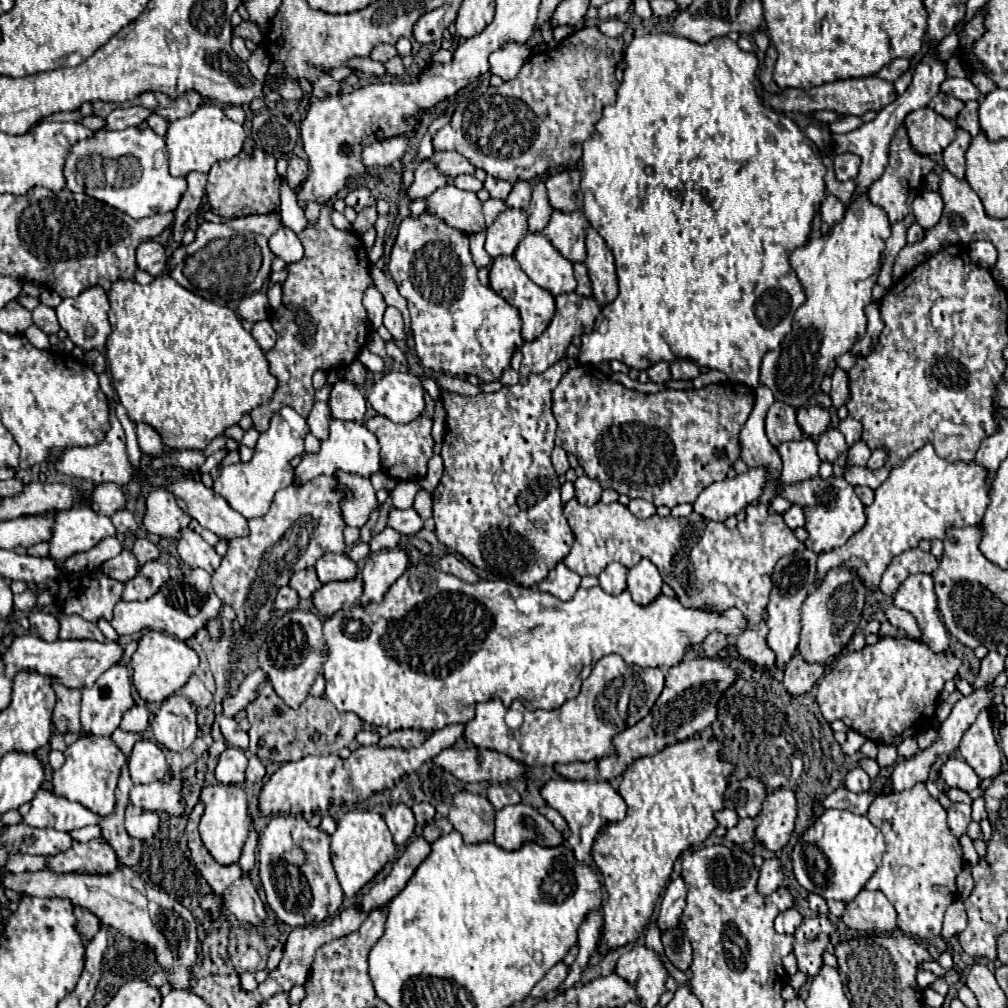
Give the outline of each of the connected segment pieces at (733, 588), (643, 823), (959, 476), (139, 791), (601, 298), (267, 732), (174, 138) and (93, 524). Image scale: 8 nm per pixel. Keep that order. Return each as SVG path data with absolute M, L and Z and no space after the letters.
M759 386L755 390L755 408L741 430L741 460L749 468L767 468L767 488L763 488L759 504L747 506L743 522L735 528L727 528L723 522L707 520L695 512L685 518L661 518L655 514L639 520L619 502L581 506L577 500L569 500L563 514L575 534L575 544L563 560L565 566L579 576L599 576L611 562L633 568L641 558L649 558L685 608L703 608L715 614L723 614L727 608L739 608L747 620L747 628L757 628L769 604L775 564L779 558L805 548L805 544L795 538L795 532L787 528L783 516L769 512L775 496L775 480L781 472L779 452L765 436L765 414L773 400L773 392L767 386Z
M683 740L673 746L663 748L655 756L645 756L635 760L621 776L621 784L617 788L619 796L623 796L627 804L627 816L619 822L611 822L599 830L595 844L591 848L591 856L595 866L603 876L603 888L607 892L607 900L603 902L603 934L597 946L599 954L607 954L619 946L635 942L641 930L647 926L653 908L669 882L673 862L677 856L701 842L717 828L717 820L713 814L723 810L723 792L727 788L727 776L733 772L733 766L719 760L721 744L717 740Z
M925 444L901 466L893 468L889 478L875 490L875 502L865 508L865 526L851 536L843 546L817 556L817 578L821 584L823 576L837 566L853 570L865 584L867 590L877 590L887 564L901 552L915 548L919 540L945 538L947 528L975 526L981 522L989 504L989 482L987 472L975 462L947 462L937 456L931 444Z
M169 778L151 784L133 786L129 792L131 806L149 808L149 810L165 810L167 814L183 814L183 798L181 798L181 780Z
M587 226L587 260L585 266L589 270L589 278L593 284L595 300L605 306L617 296L617 276L615 276L615 260L613 252L605 244L605 240L595 232L595 228Z
M263 684L261 692L255 702L247 706L247 718L251 722L249 728L249 752L259 756L261 760L271 760L271 762L291 762L291 760L301 760L303 756L315 754L315 756L327 756L335 754L339 748L349 746L351 740L355 740L355 734L361 728L359 716L353 712L339 712L327 698L313 698L309 696L299 710L289 708L275 696L275 690L271 684Z
M203 104L195 114L171 122L165 134L165 142L167 142L167 152L169 152L171 176L187 176L193 170L209 172L213 162L237 156L245 142L245 130L241 124L229 120L219 106Z
M71 508L55 518L53 538L49 542L49 554L57 560L81 554L97 546L103 538L115 536L111 518L95 514L91 508Z

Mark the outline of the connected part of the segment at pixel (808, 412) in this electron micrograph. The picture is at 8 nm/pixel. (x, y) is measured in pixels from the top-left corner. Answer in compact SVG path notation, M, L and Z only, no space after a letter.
M803 406L797 410L797 424L811 438L821 436L829 428L829 422L829 412L821 406Z

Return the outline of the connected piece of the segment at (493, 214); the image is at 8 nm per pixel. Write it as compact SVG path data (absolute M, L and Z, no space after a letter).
M489 198L487 202L483 202L483 214L485 214L485 222L487 226L493 224L493 220L505 210L505 202L503 200L495 200L495 198Z

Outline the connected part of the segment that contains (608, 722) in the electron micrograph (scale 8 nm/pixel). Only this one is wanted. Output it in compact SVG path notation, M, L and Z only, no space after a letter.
M609 654L603 656L591 676L587 680L583 680L581 692L577 698L567 700L563 706L555 708L555 710L533 710L527 712L523 710L523 724L519 730L511 730L505 724L505 712L507 708L503 706L501 700L489 700L485 704L477 704L475 706L475 718L471 722L465 724L465 732L463 738L477 746L477 748L489 748L489 750L497 750L497 752L505 752L507 756L525 762L527 766L555 766L555 764L569 764L569 762L589 762L595 758L605 758L609 754L613 754L613 736L623 732L629 726L635 726L641 718L645 718L645 714L651 710L651 706L655 704L655 700L659 698L663 690L663 672L659 668L639 668L639 666L627 666L623 662L621 656L617 654Z

